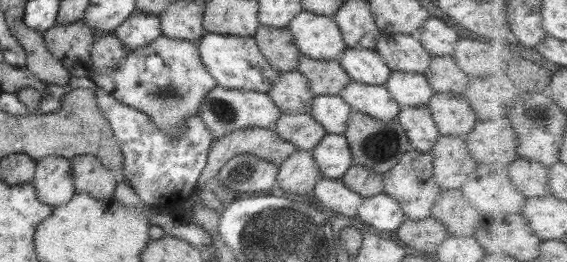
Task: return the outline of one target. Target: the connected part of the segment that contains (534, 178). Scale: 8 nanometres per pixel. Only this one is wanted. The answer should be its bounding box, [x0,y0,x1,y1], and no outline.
[506,159,550,199]

